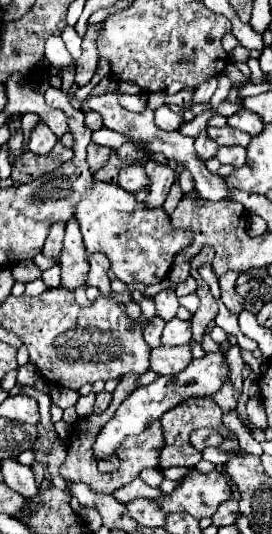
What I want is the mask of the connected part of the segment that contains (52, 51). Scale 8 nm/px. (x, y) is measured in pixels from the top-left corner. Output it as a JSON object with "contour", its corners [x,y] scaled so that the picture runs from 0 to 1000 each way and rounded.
{"contour":[[[217,66],[180,69],[165,81],[165,110],[180,114],[180,122],[210,125],[217,133],[232,133],[232,125],[254,125],[268,118],[261,99],[239,92],[239,81]]]}

